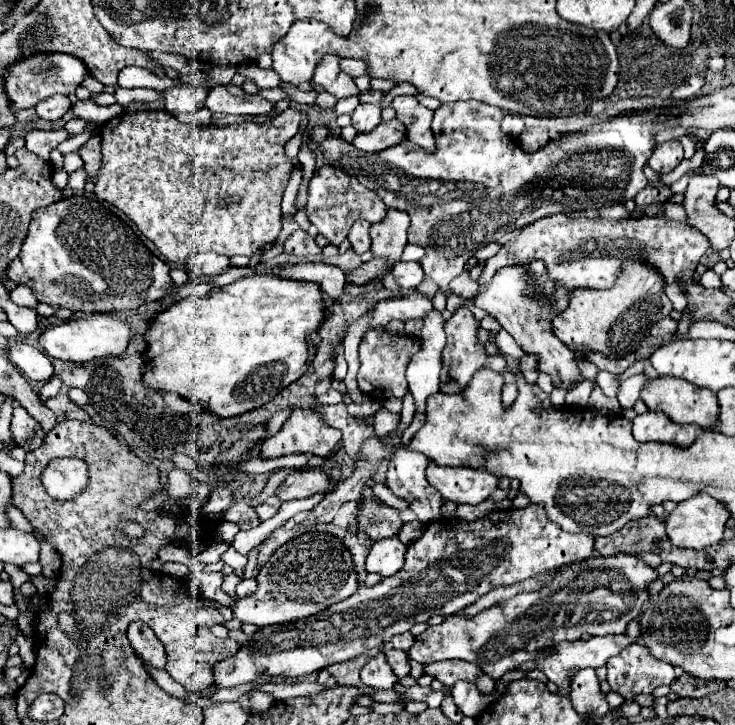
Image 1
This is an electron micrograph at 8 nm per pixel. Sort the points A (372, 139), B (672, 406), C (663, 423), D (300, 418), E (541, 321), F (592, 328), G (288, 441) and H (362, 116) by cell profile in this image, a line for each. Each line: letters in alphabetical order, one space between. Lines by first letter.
A
B
C
D G
E
F
H

